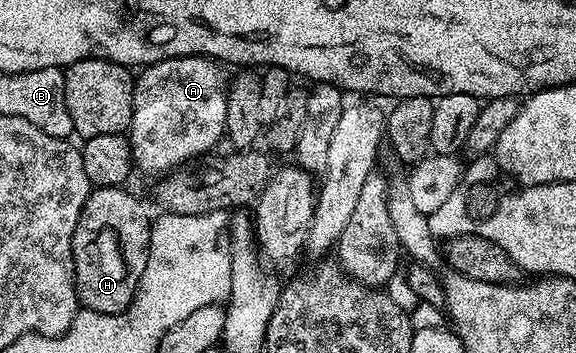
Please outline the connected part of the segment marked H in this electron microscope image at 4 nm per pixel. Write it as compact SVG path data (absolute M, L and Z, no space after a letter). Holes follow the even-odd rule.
M101 185L92 188L87 196L77 231L73 231L71 258L75 264L75 290L79 296L80 306L92 309L94 313L122 313L128 309L135 298L135 288L139 285L141 275L147 262L147 248L151 242L152 218L147 217L143 205L131 193L126 193L119 185ZM119 233L131 233L131 269L123 258L123 249L119 246Z

